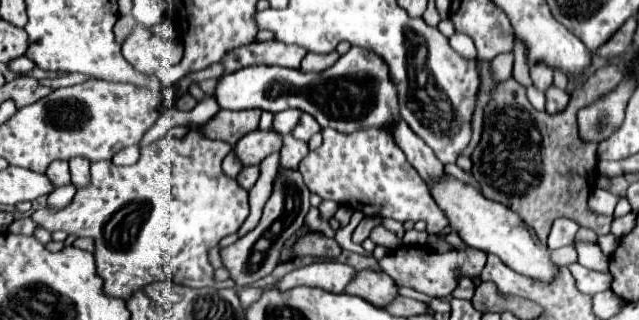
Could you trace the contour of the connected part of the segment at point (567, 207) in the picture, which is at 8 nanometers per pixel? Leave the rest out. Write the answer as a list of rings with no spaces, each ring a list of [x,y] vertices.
[[[617,63],[599,67],[583,87],[571,93],[569,107],[557,115],[537,111],[529,103],[525,89],[515,79],[507,79],[497,87],[491,103],[485,107],[485,129],[471,157],[471,173],[481,193],[515,211],[543,245],[547,245],[551,223],[559,217],[569,217],[581,227],[593,229],[597,235],[607,235],[611,229],[613,217],[595,217],[587,209],[587,197],[597,181],[597,145],[579,139],[577,111],[613,91],[621,79],[623,75]]]

